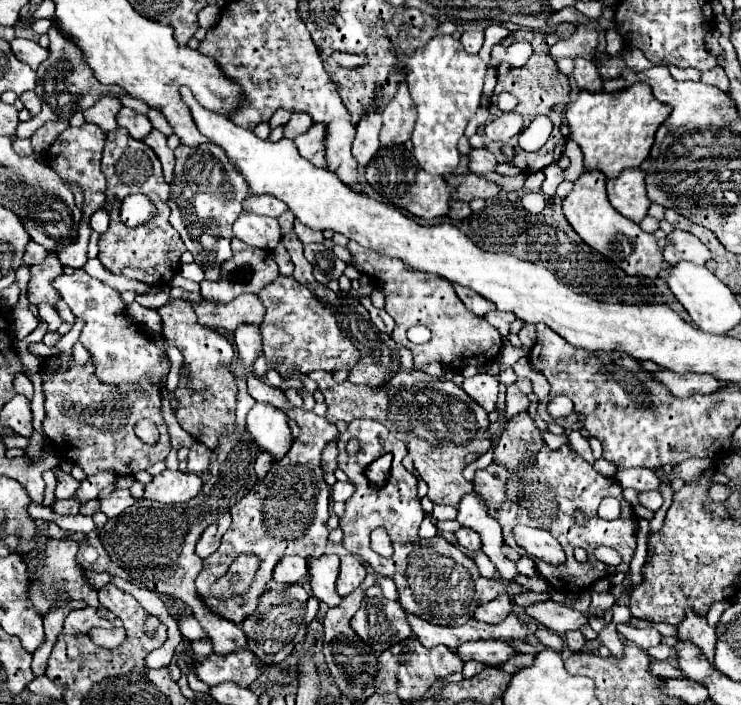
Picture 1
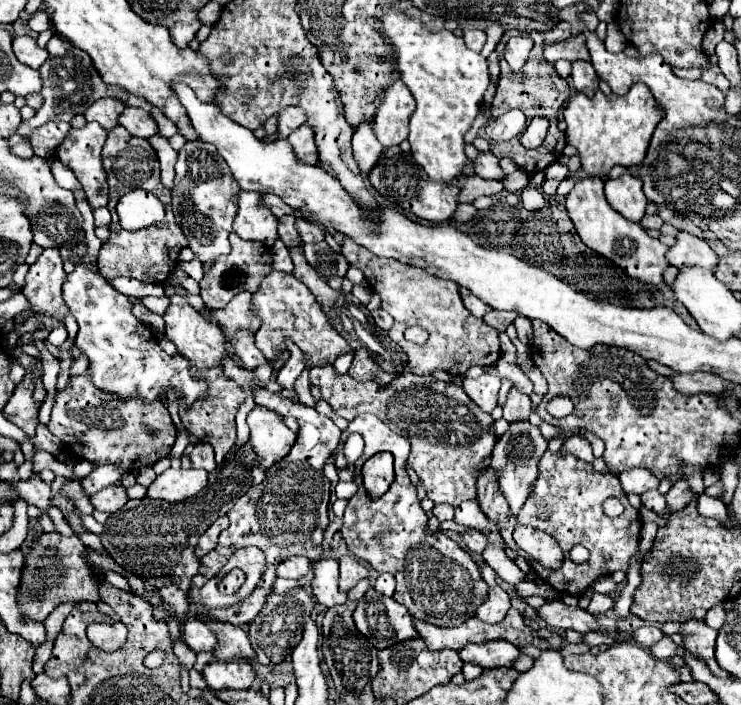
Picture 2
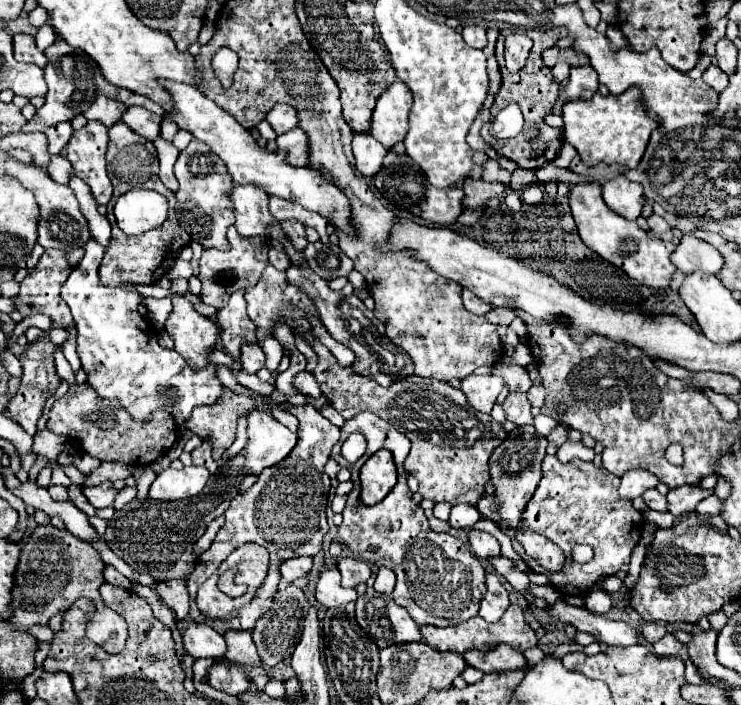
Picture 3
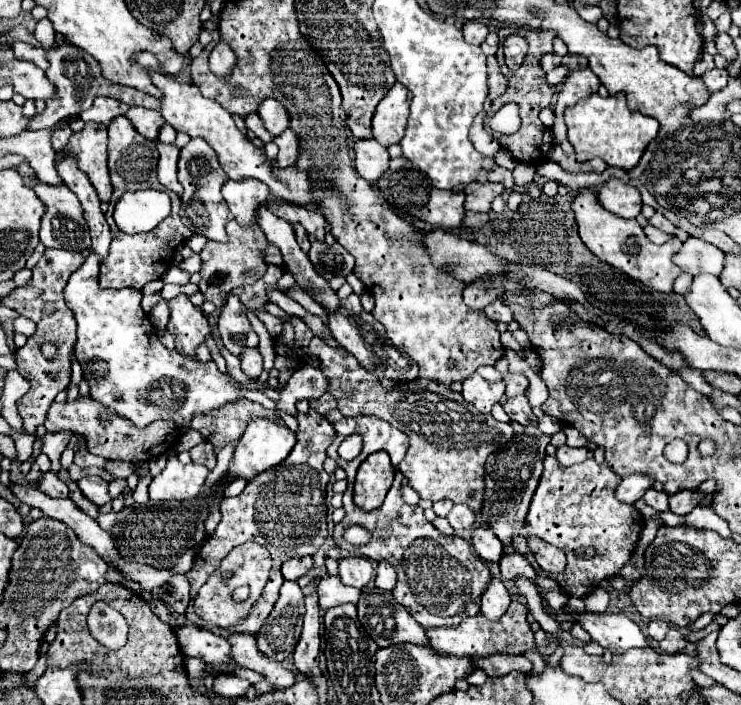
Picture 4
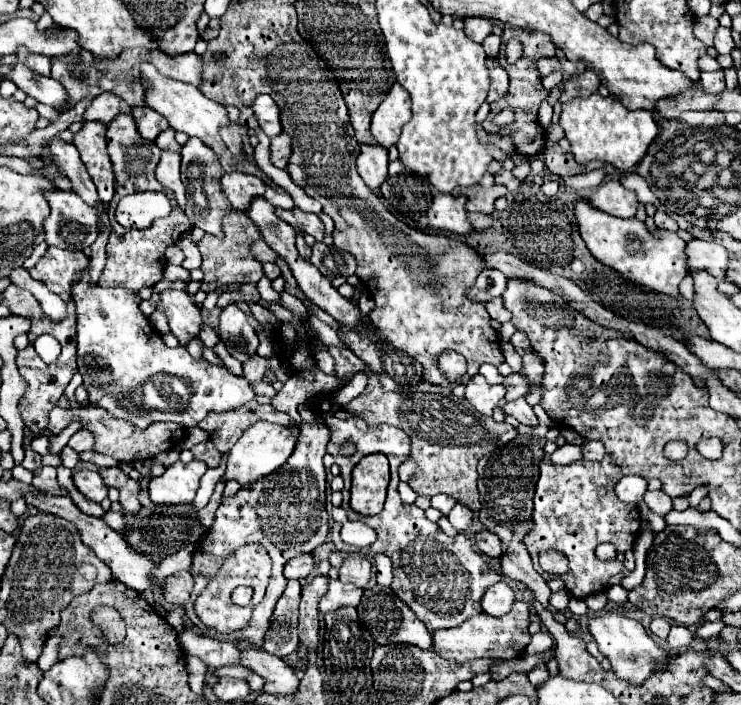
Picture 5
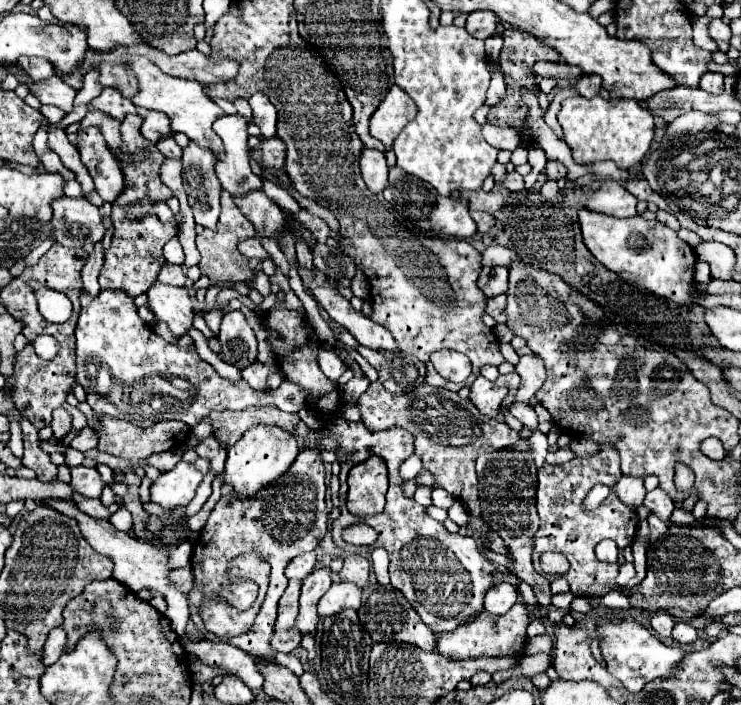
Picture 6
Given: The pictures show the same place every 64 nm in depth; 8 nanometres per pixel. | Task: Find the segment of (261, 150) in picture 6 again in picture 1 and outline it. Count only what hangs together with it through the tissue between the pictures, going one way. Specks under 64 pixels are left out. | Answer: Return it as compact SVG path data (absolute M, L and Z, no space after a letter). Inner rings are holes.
M314 124L306 134L296 138L296 148L300 152L300 156L304 156L306 160L310 160L314 166L324 168L326 166L326 158L324 158L324 126L322 124Z

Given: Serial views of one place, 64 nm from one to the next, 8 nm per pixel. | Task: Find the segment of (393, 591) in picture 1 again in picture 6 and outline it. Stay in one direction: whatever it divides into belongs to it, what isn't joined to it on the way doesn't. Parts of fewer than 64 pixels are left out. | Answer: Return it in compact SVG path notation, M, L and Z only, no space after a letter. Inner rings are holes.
M374 548L372 552L372 568L376 574L377 581L380 585L388 585L390 583L389 576L390 559L384 548Z

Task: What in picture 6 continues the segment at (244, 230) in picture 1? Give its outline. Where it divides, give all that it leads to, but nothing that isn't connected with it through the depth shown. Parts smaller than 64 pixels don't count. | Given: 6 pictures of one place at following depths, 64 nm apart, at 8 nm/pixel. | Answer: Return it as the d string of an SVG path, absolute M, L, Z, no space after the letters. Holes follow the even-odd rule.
M224 116L214 122L216 134L226 146L226 156L218 160L216 174L226 192L232 196L244 196L244 192L254 192L262 188L262 180L250 170L248 164L248 122L240 116Z

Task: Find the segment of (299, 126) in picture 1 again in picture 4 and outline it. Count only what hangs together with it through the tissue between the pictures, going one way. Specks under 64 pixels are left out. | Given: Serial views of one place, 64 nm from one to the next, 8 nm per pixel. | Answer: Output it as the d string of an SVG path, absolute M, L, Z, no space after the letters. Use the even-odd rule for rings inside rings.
M272 98L262 100L258 114L264 120L268 132L272 132L274 136L280 136L280 132L284 132L288 128L288 110Z

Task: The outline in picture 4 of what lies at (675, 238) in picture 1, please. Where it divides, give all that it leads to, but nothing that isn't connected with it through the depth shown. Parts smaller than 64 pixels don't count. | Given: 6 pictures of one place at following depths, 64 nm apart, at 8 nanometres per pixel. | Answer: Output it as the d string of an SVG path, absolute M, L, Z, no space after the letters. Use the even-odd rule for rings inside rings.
M688 238L680 252L674 256L674 264L682 268L682 272L688 274L714 274L718 276L724 268L724 252L720 248L698 240L698 238Z

